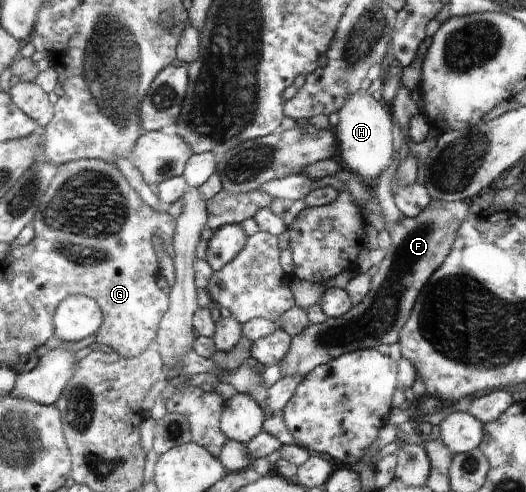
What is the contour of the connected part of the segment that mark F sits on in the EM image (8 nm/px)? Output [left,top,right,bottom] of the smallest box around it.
[280,199,471,377]

